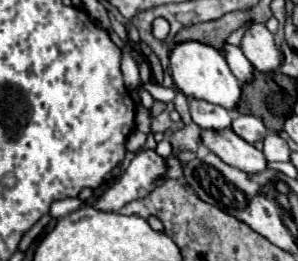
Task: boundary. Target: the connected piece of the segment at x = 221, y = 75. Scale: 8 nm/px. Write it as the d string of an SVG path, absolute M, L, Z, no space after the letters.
M170 41L168 43L168 59L170 59L172 77L184 95L222 105L226 109L232 109L238 105L240 81L232 75L226 59L222 57L222 53L216 47L200 43L200 41L184 41L184 43Z

